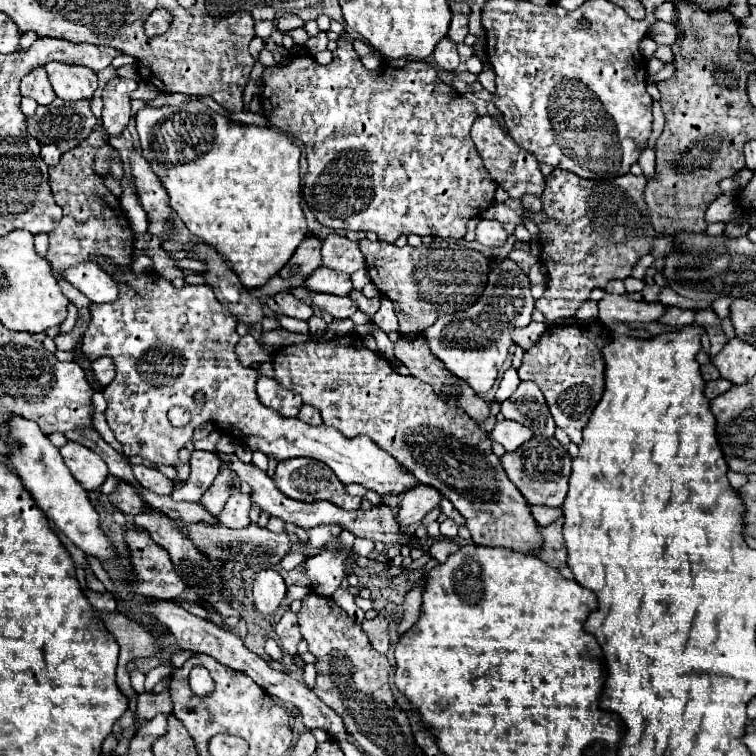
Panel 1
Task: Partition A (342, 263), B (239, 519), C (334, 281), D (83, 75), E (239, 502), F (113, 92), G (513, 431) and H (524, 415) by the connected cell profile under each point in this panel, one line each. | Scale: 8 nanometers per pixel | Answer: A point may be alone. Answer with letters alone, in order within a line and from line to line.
A
B E
C
D
F
G
H

